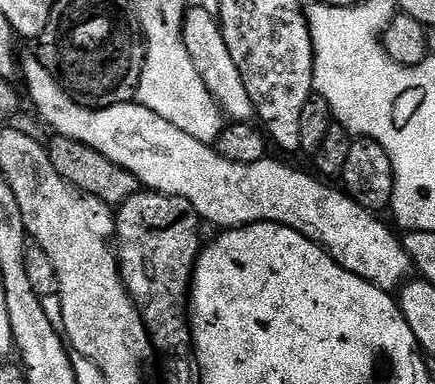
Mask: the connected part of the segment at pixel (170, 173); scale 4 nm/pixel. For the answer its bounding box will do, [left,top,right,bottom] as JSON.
[29,66,411,290]

